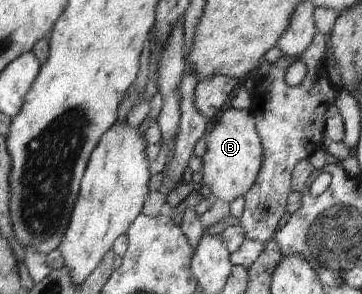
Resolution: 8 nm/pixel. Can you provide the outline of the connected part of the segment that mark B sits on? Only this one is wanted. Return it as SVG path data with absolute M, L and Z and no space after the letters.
M228 105L217 119L218 122L207 139L207 152L202 157L203 183L211 189L212 199L230 204L240 196L245 196L249 192L249 188L254 186L262 166L263 148L261 138L257 133L257 126L255 126L255 118L250 109L236 110Z

